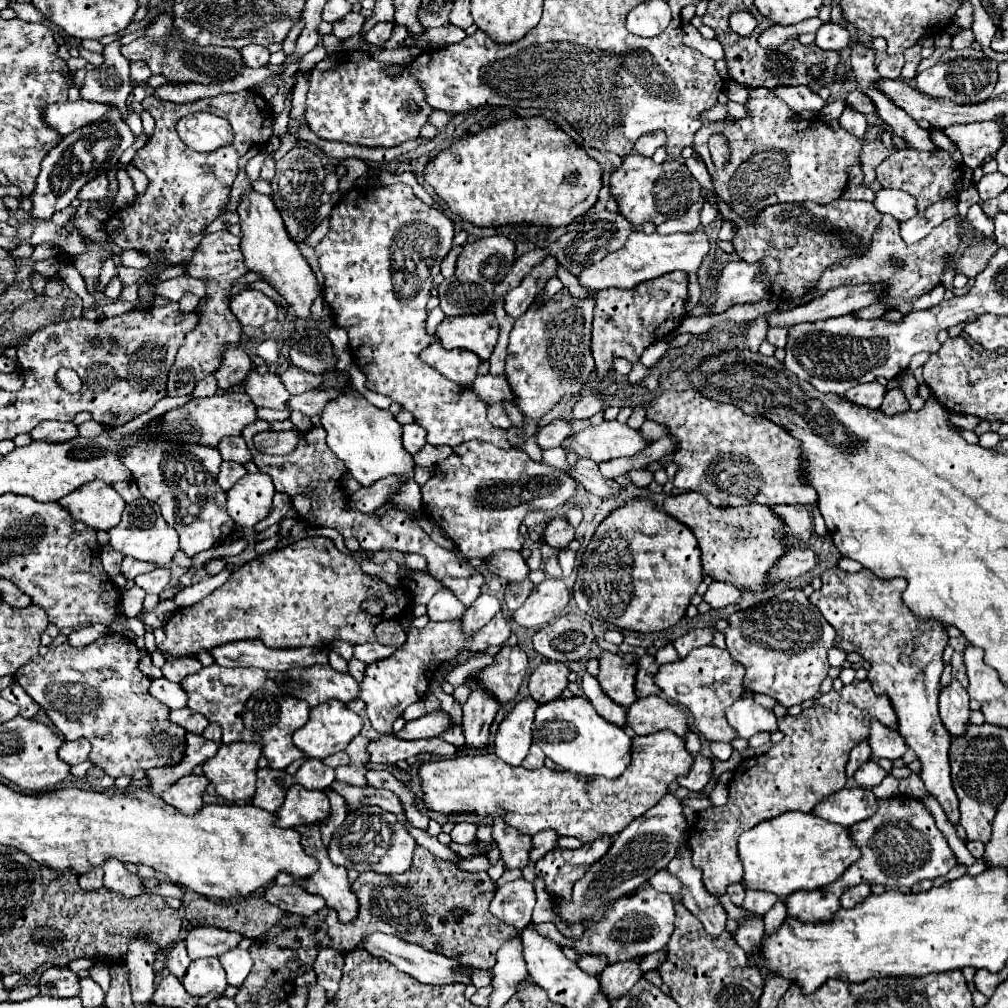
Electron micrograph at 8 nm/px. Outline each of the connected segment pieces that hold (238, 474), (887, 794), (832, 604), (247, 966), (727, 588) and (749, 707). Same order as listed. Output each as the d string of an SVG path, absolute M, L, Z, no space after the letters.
M223 462L221 464L221 472L219 472L219 476L217 476L217 482L219 482L219 486L227 492L237 480L241 480L243 476L247 474L247 470L243 468L243 466L239 466L237 462Z
M889 774L889 776L887 776L883 782L881 782L881 786L879 786L879 788L875 786L873 794L875 794L877 798L891 798L891 796L897 796L897 794L899 794L897 786L899 786L897 778L893 778L893 776Z
M831 568L825 570L821 574L823 580L823 588L813 592L809 596L809 600L821 610L821 614L827 618L827 622L835 628L837 638L835 638L835 646L843 648L843 650L855 650L857 654L861 654L865 660L871 662L869 668L869 682L873 684L873 690L881 696L887 696L891 700L891 706L897 714L897 732L905 738L905 744L917 754L919 762L921 762L921 780L925 782L925 788L929 790L931 796L935 796L941 804L941 808L945 810L947 818L951 824L959 824L961 814L959 814L959 800L957 794L953 792L951 786L951 776L949 776L949 740L951 734L949 730L943 726L941 718L939 718L939 710L937 710L937 696L941 690L939 684L939 676L943 672L943 648L947 646L947 634L945 634L945 626L939 622L919 622L919 618L915 618L905 602L901 600L901 592L905 590L905 578L877 578L871 570L861 570L861 572L845 572L841 568Z
M233 948L225 954L221 954L219 960L227 972L227 982L233 986L241 986L243 980L247 978L247 974L251 972L251 966L253 966L249 952L241 950L241 948Z
M711 582L711 586L707 588L707 592L703 594L703 600L715 608L715 610L721 610L725 606L731 606L733 602L737 602L741 596L741 592L731 586L731 584L725 584L725 582Z
M739 698L727 708L727 722L737 730L739 738L749 740L759 732L775 732L777 718L773 710L759 706L753 698Z

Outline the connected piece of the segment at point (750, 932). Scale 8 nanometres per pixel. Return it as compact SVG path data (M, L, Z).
M749 916L739 920L739 930L735 932L737 944L751 956L761 948L763 942L763 920Z

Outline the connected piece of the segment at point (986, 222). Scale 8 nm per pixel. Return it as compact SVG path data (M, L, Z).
M979 204L971 206L971 210L967 212L967 218L971 218L973 226L977 228L977 232L981 232L981 234L983 234L983 238L989 238L989 240L993 238L993 230L995 230L993 220L989 220L989 218L983 214L983 210L981 210L981 206L979 206Z

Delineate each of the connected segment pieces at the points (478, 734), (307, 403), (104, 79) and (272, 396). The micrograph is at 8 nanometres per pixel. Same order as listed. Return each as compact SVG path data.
M475 686L475 692L471 692L471 696L467 700L469 702L463 704L463 734L465 734L467 746L486 753L490 727L499 710L499 704L491 696L483 694L483 690L479 686Z
M315 388L315 390L309 390L305 394L293 396L289 406L291 406L291 410L299 410L307 416L321 416L327 402L335 400L337 396L339 396L339 388L325 388L325 390Z
M119 40L105 46L103 64L87 72L81 86L83 100L113 104L127 110L127 96L131 94L133 86L129 78L129 60L119 54L119 46Z
M273 372L267 374L247 374L247 384L245 384L247 394L255 402L255 406L265 406L265 408L275 408L275 410L287 410L287 402L291 394L283 386L281 378Z

